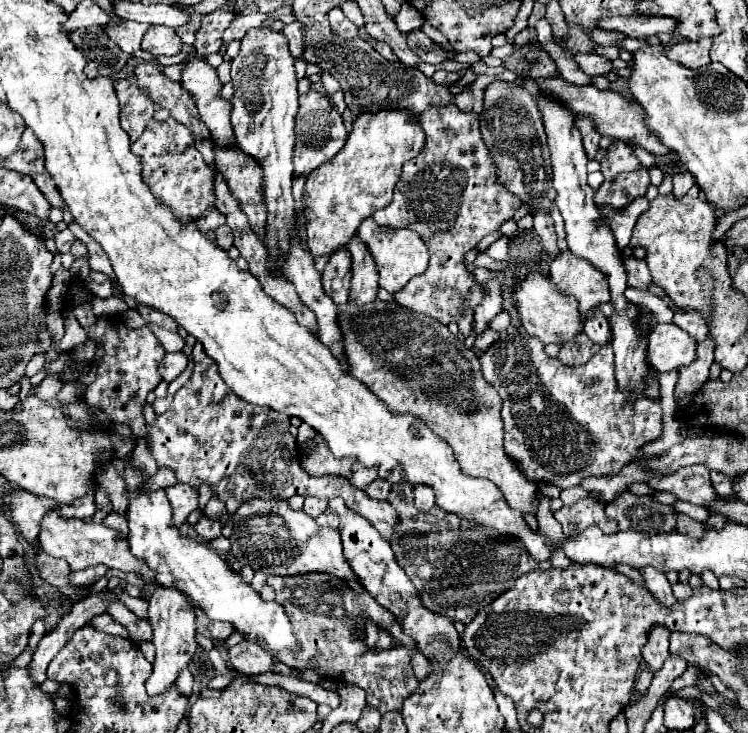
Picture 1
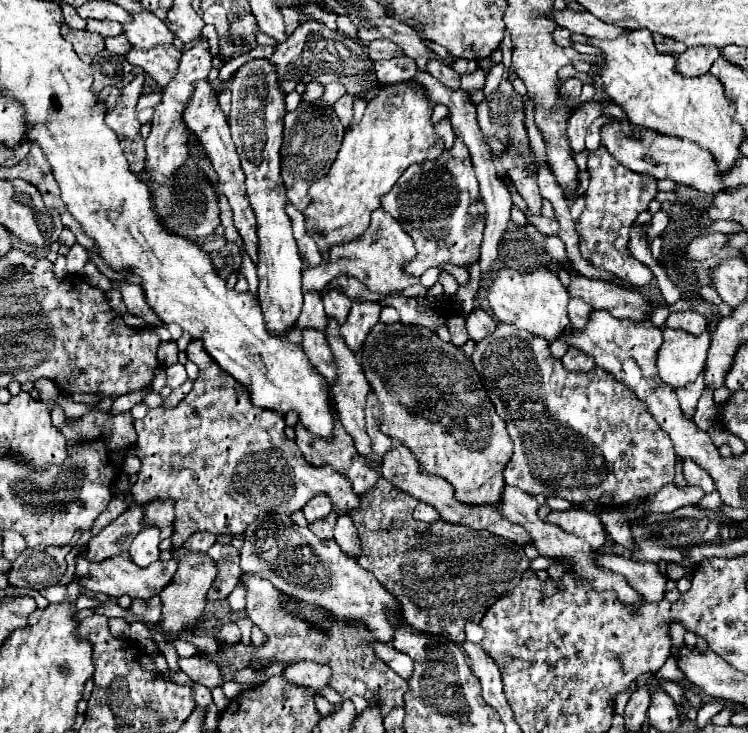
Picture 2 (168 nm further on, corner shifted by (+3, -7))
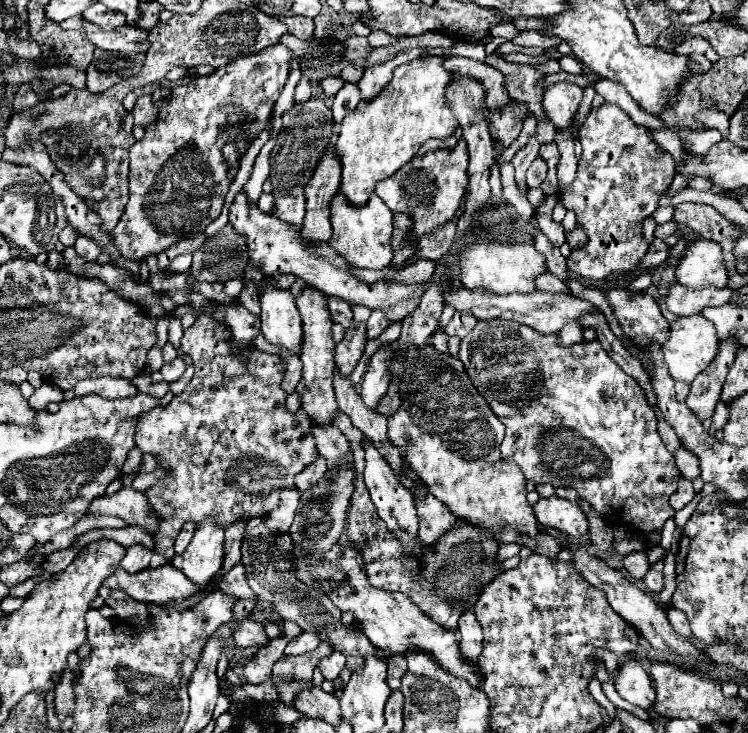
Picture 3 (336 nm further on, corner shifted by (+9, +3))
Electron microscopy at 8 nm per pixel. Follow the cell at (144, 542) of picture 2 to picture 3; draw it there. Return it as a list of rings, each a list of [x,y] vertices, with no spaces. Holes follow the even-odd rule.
[[[130,546],[126,556],[122,558],[120,562],[120,568],[126,570],[128,574],[136,574],[140,570],[146,570],[150,566],[150,556],[152,556],[152,550],[144,548],[144,546]]]

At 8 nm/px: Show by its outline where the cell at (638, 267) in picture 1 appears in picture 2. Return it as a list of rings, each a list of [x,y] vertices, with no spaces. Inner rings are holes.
[[[600,146],[598,152],[592,152],[588,158],[590,186],[586,190],[586,208],[576,221],[576,231],[579,235],[579,250],[586,260],[594,266],[612,272],[616,278],[622,278],[628,286],[644,286],[652,280],[652,270],[640,264],[628,250],[628,232],[632,222],[640,212],[644,212],[650,200],[656,196],[656,180],[650,176],[642,176],[638,172],[630,172],[622,164]],[[594,236],[596,242],[590,242]]]

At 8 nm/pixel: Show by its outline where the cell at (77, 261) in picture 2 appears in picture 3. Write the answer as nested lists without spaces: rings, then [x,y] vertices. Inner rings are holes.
[[[80,236],[78,240],[76,240],[76,252],[86,260],[86,262],[94,262],[102,252],[102,248],[96,244],[96,240],[94,238],[90,238],[90,236]]]

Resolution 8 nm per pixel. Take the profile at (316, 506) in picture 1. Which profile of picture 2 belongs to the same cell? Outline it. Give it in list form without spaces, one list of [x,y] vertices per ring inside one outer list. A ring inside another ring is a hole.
[[[326,494],[314,496],[314,498],[308,500],[308,504],[302,508],[302,512],[304,512],[308,524],[312,524],[312,522],[316,522],[318,518],[326,516],[330,510],[332,510],[332,504],[330,504],[330,498],[328,498]]]

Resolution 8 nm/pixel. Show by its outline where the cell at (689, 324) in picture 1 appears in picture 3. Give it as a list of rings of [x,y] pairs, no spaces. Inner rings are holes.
[[[676,282],[666,292],[666,306],[676,316],[692,316],[698,314],[704,306],[722,306],[730,302],[732,290],[730,288],[716,288],[716,286],[704,286],[704,288],[688,288]]]

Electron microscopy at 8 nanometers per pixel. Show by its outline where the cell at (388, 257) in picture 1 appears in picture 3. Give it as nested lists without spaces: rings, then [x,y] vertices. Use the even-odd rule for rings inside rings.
[[[338,192],[332,202],[330,202],[330,222],[334,228],[332,242],[330,246],[338,252],[344,254],[348,262],[352,262],[356,268],[368,268],[368,270],[380,270],[386,268],[392,262],[392,210],[376,196],[372,194],[366,206],[354,208],[348,198]]]

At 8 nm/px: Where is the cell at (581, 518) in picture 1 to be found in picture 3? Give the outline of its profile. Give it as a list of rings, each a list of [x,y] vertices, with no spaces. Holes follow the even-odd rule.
[[[556,494],[550,498],[540,498],[534,504],[534,512],[540,526],[560,530],[570,538],[580,538],[588,532],[588,520],[582,508],[564,498],[558,498]]]

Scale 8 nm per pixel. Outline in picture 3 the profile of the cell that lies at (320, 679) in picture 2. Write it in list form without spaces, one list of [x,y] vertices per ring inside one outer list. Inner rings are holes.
[[[336,650],[332,656],[322,658],[320,664],[318,664],[318,668],[320,668],[322,674],[324,674],[324,678],[330,680],[330,682],[340,676],[340,672],[344,670],[344,666],[346,666],[346,656],[344,656],[342,652],[338,652],[338,650]]]

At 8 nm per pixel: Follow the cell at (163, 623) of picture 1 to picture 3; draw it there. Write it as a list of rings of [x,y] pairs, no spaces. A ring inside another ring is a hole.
[[[206,518],[198,524],[194,538],[184,554],[174,556],[172,564],[186,574],[188,580],[206,586],[224,562],[224,530],[214,518]]]

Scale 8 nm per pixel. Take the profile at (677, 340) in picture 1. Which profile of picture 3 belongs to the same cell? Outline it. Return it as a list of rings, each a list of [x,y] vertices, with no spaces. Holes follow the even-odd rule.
[[[688,316],[688,318],[680,318],[670,326],[670,338],[662,346],[662,352],[666,356],[670,376],[674,380],[682,380],[690,384],[716,358],[718,348],[720,348],[720,340],[716,336],[716,328],[712,326],[712,322],[708,322],[704,316]]]

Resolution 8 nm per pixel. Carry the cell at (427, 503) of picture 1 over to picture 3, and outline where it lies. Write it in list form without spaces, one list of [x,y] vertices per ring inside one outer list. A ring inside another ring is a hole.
[[[430,494],[424,498],[424,502],[416,500],[416,508],[420,518],[420,538],[426,546],[436,544],[456,524],[456,518],[452,518]]]

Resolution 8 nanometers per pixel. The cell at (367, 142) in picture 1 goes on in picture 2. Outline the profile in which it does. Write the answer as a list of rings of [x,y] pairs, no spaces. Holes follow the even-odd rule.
[[[404,82],[386,88],[368,102],[362,120],[346,132],[328,174],[308,190],[310,204],[304,210],[306,232],[316,240],[320,254],[338,242],[358,238],[368,228],[372,210],[380,208],[382,196],[392,190],[408,166],[440,156],[444,144],[430,122],[432,108],[434,104],[424,96],[424,90]]]

